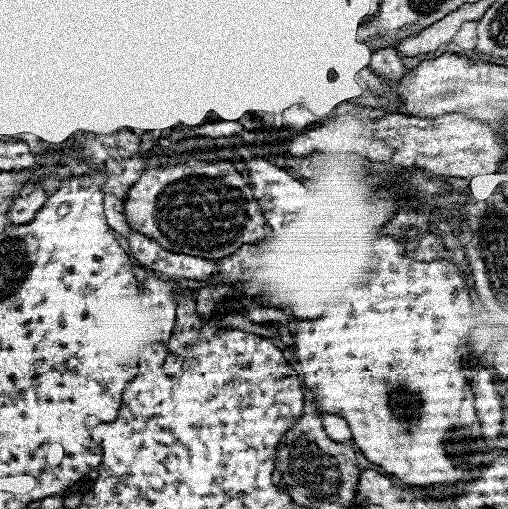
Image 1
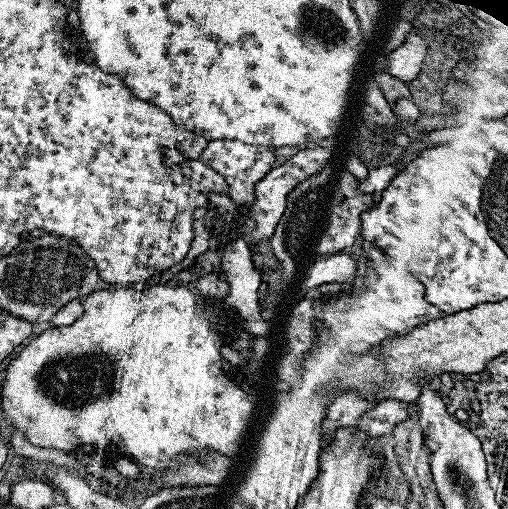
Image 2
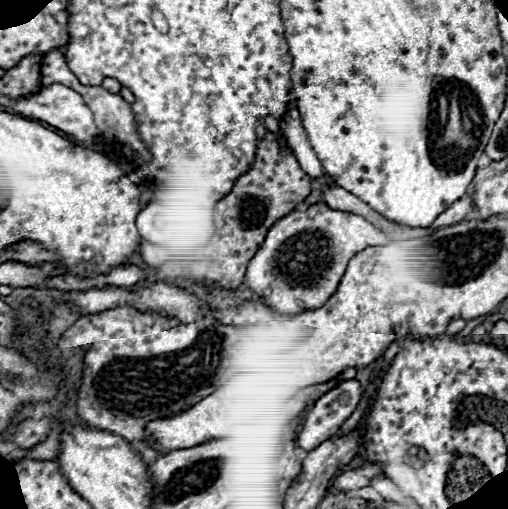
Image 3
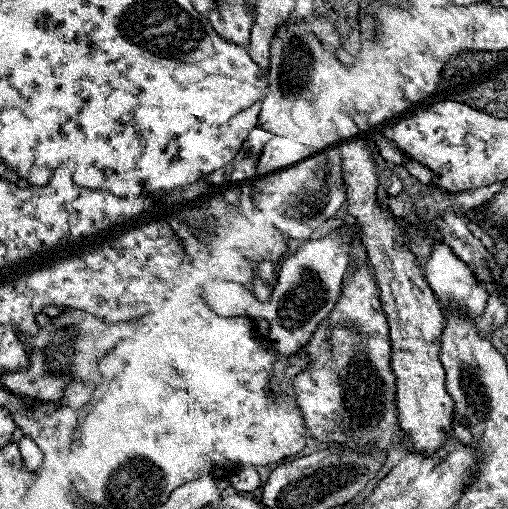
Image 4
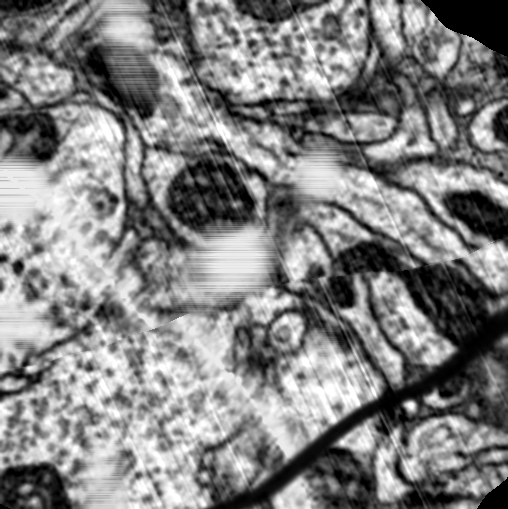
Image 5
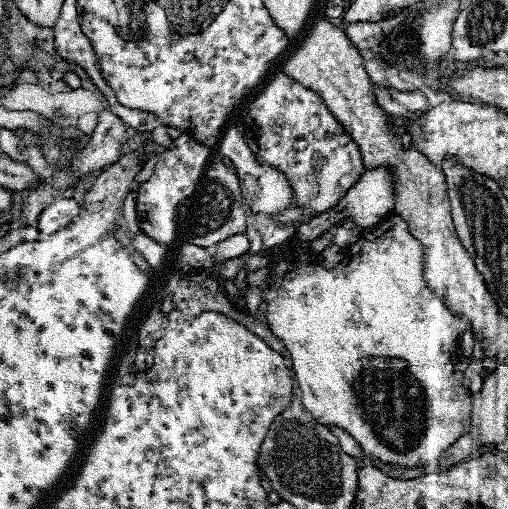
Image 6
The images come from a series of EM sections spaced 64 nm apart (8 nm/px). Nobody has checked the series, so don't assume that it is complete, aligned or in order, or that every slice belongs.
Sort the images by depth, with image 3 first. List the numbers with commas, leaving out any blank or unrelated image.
3, 5, 4, 1, 2, 6

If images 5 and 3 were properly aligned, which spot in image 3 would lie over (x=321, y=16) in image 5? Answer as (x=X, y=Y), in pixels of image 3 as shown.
(x=431, y=456)

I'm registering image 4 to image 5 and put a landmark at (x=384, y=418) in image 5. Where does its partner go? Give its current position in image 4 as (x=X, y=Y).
(x=221, y=467)

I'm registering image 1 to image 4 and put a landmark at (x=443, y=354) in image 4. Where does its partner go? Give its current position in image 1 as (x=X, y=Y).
(x=403, y=114)

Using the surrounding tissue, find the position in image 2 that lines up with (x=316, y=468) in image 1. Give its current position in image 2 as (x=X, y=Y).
(x=44, y=278)

